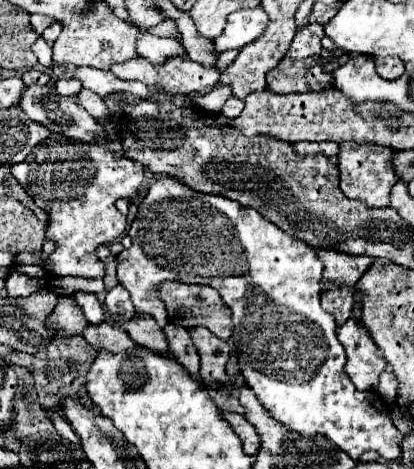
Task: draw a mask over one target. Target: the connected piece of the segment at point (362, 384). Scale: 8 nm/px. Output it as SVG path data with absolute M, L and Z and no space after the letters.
M350 318L336 330L336 336L346 350L346 372L350 374L354 386L362 392L376 390L380 372L386 368L386 362L380 358L380 350L372 342L368 330L356 318Z

